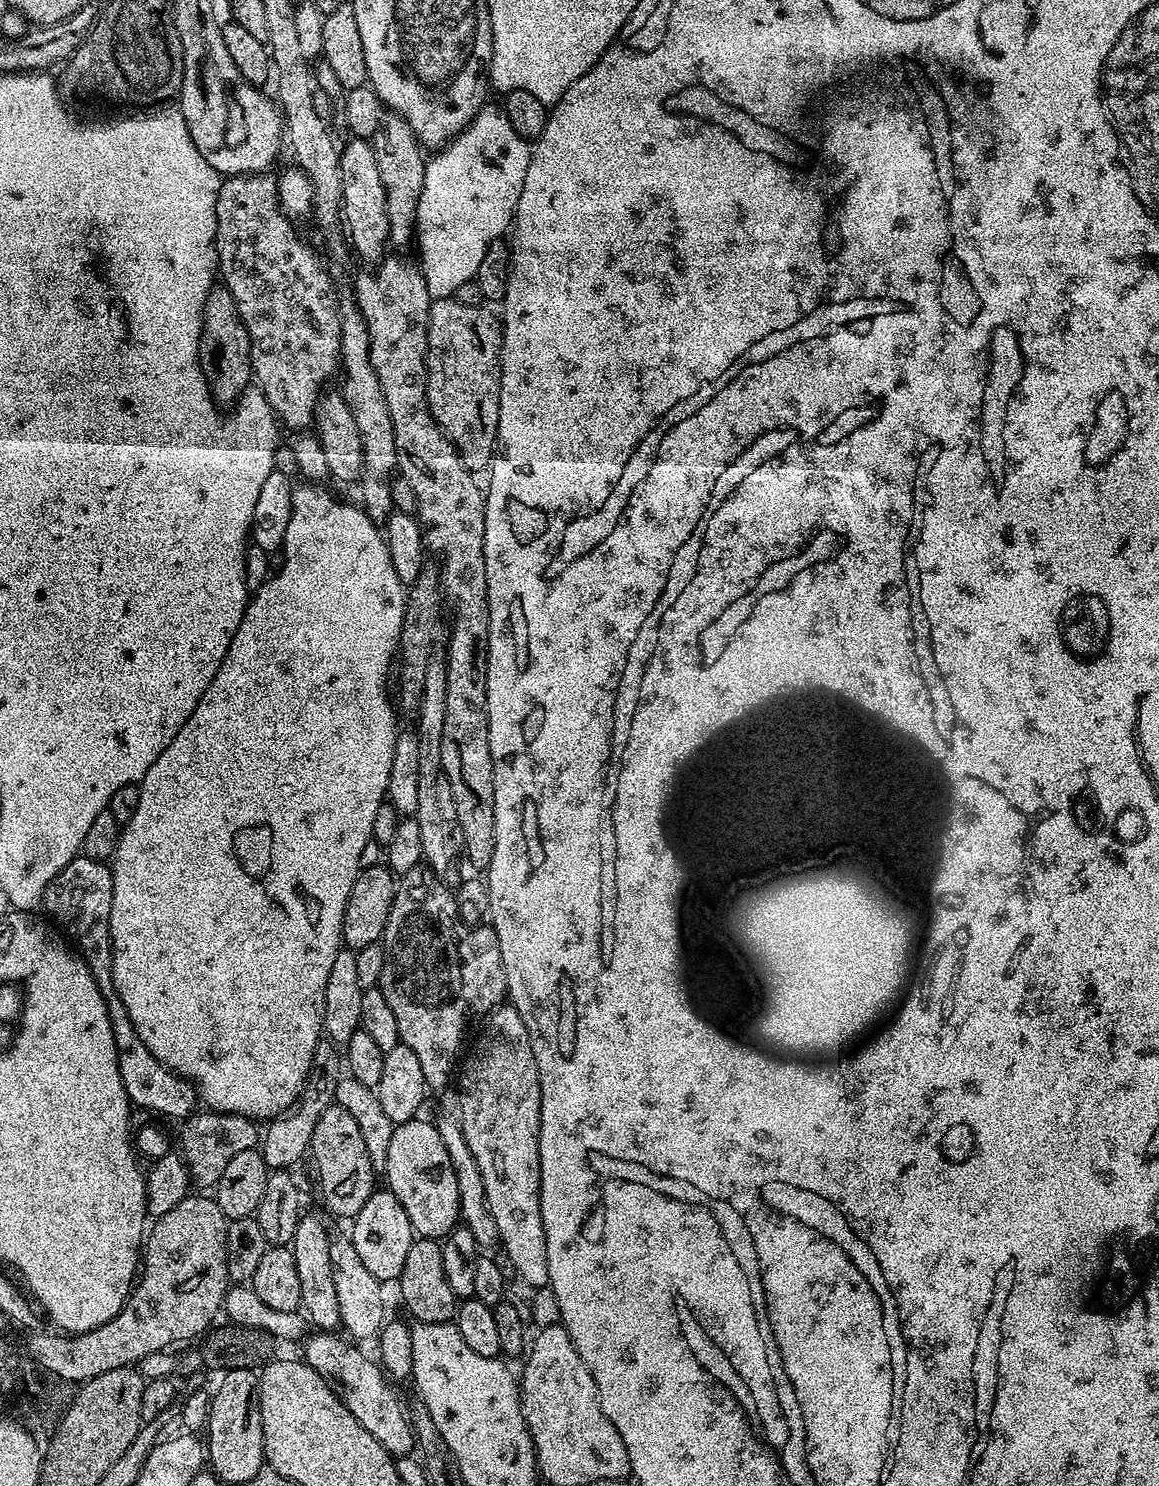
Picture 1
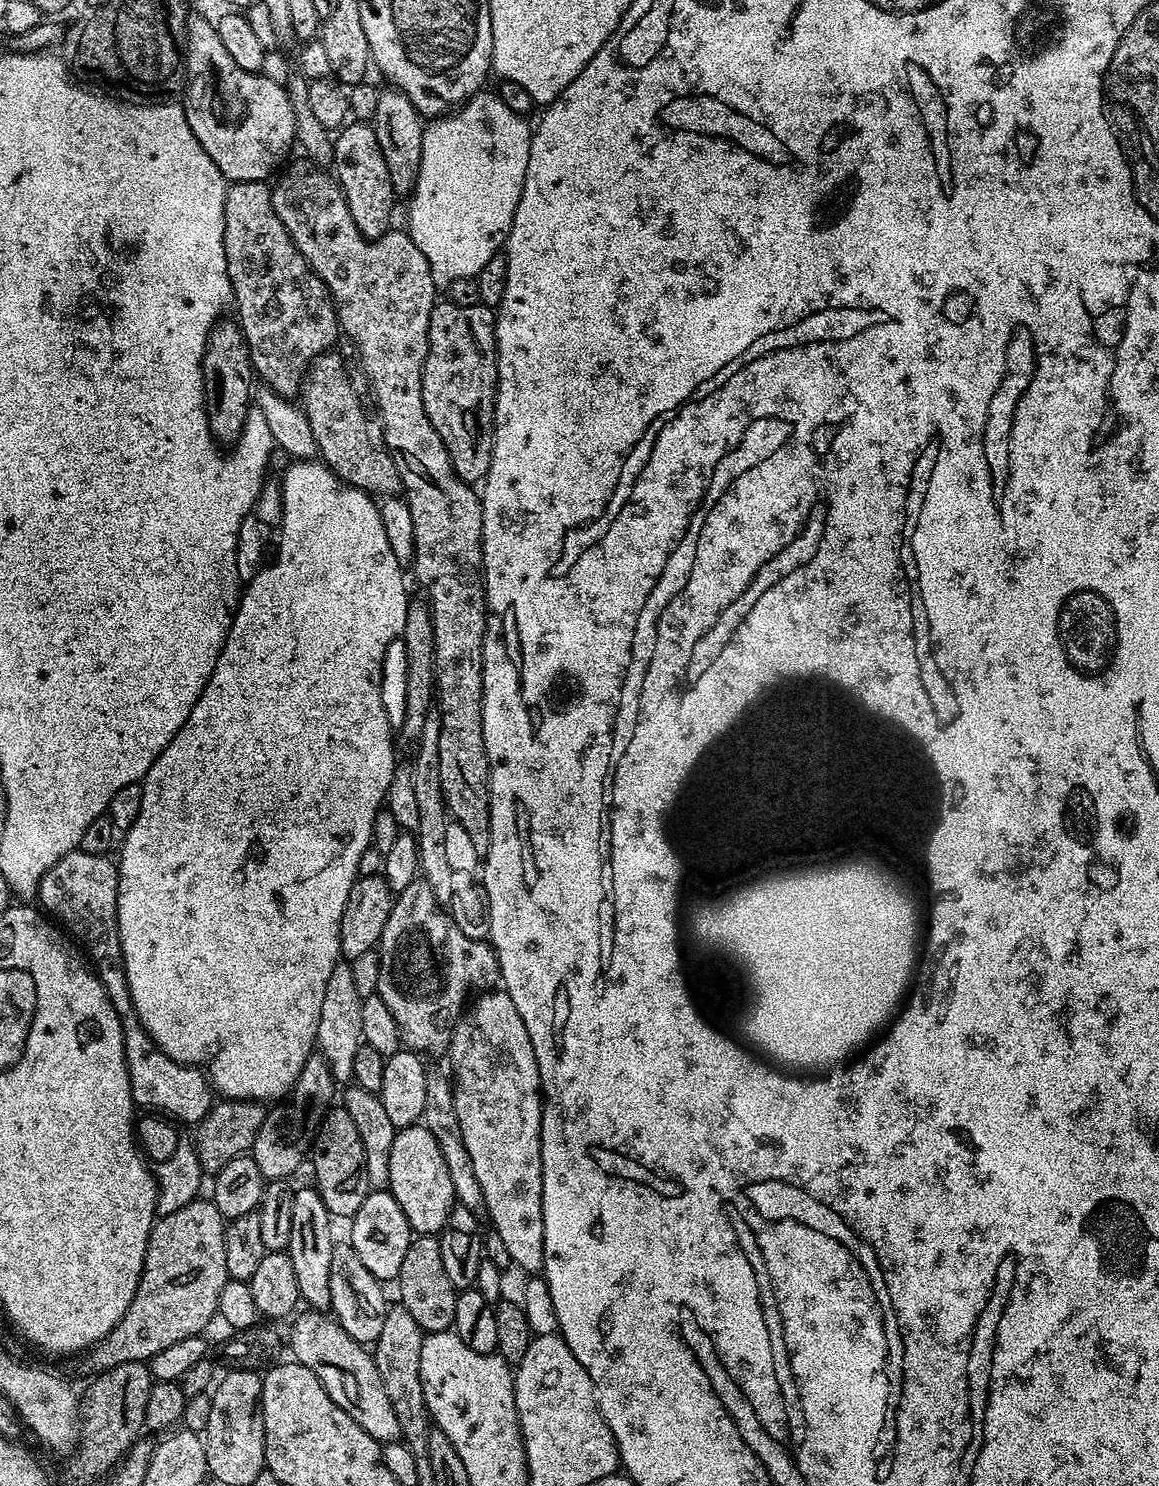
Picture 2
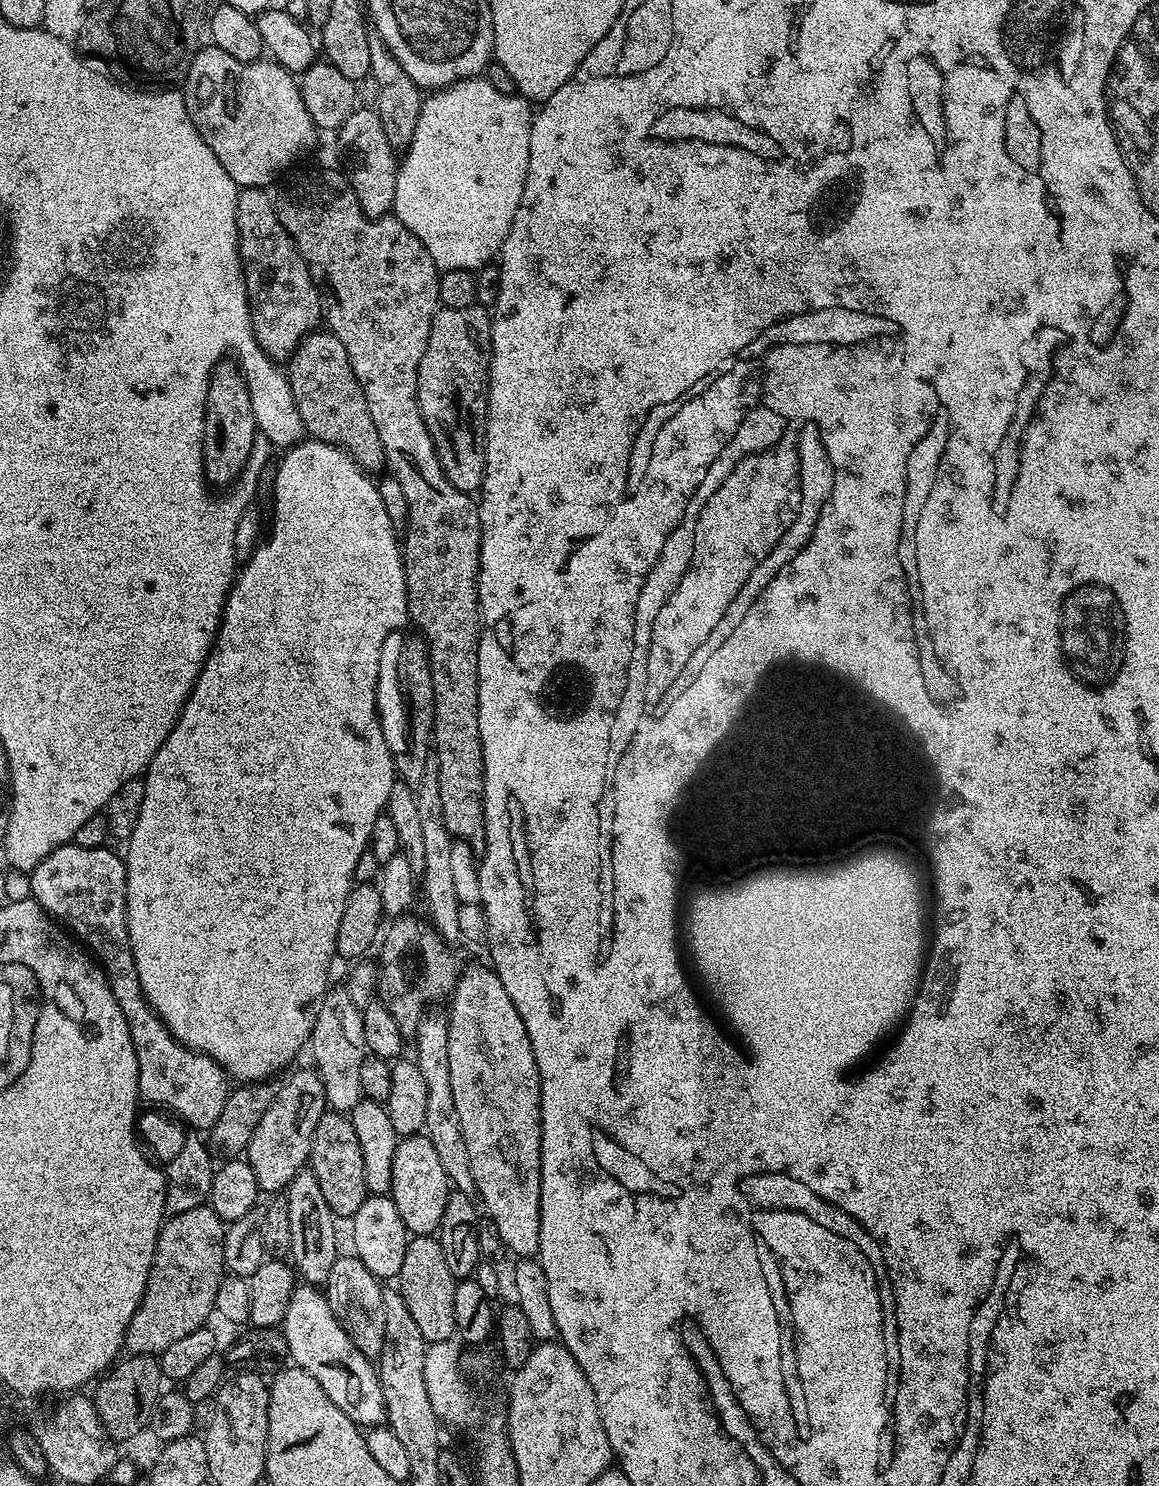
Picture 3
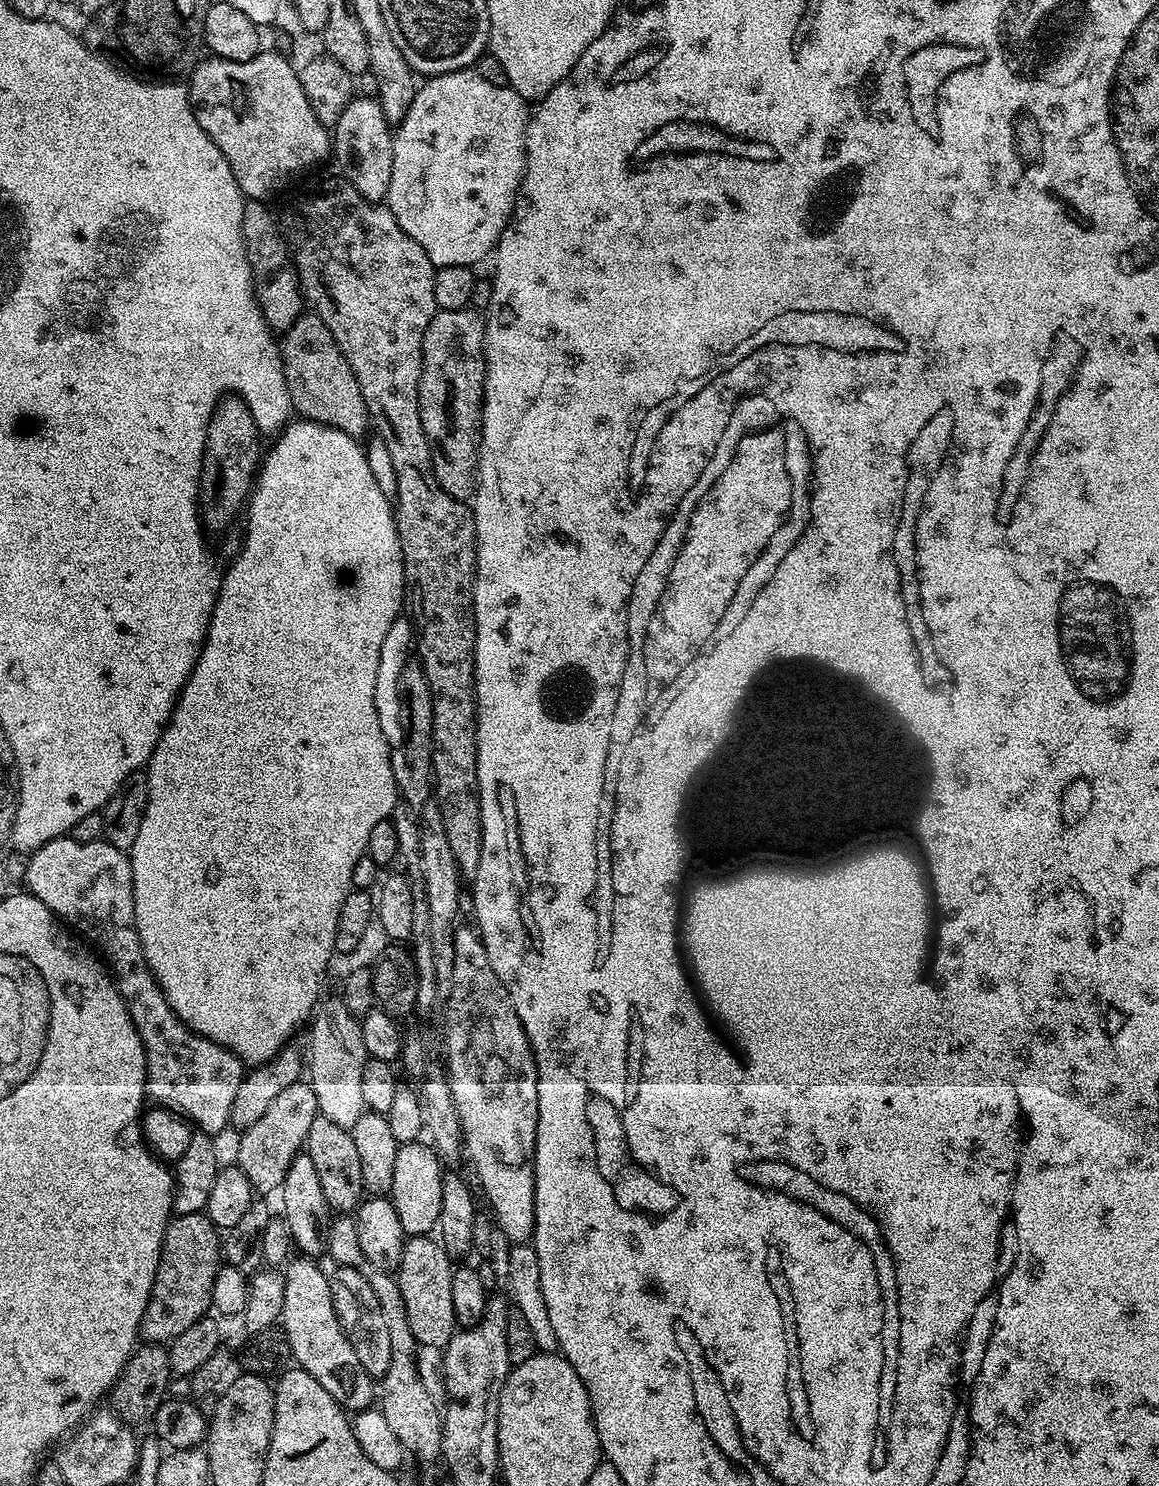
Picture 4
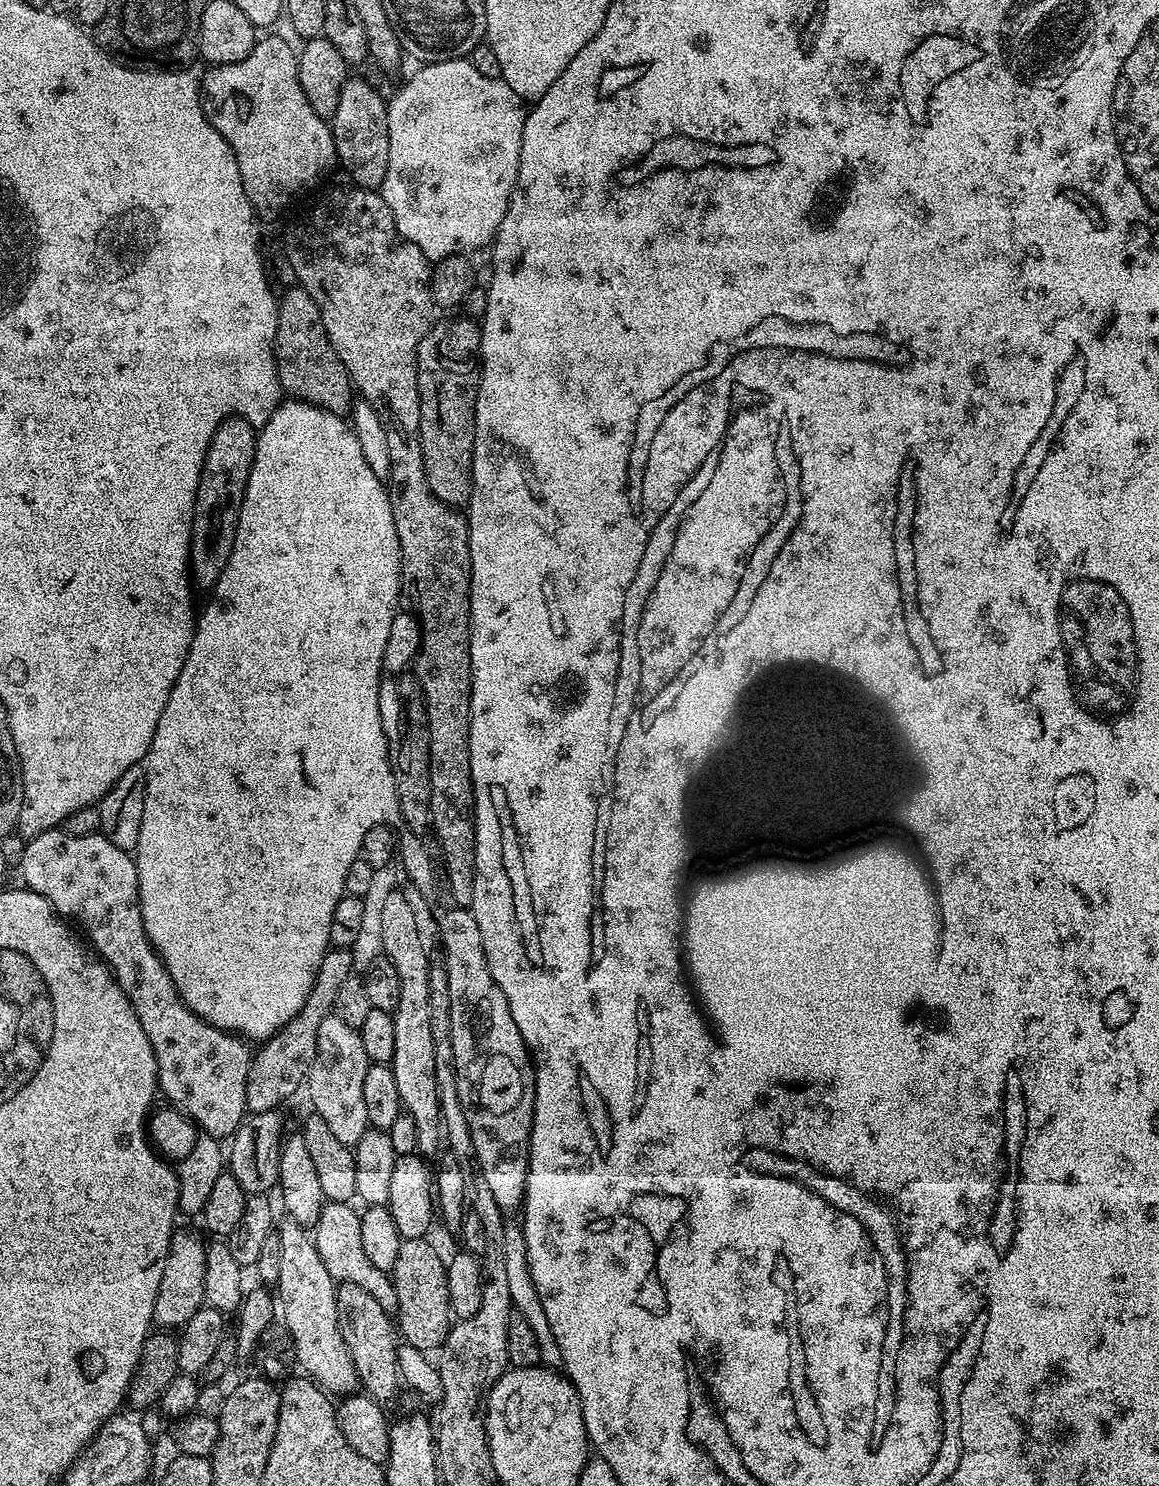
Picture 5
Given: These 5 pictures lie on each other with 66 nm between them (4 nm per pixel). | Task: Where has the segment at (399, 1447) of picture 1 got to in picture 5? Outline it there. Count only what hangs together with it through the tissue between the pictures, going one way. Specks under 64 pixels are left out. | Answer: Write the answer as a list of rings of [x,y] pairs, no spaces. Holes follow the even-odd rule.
[[[291,1218],[281,1219],[278,1224],[278,1235],[282,1262],[278,1265],[278,1278],[275,1287],[280,1288],[278,1300],[282,1305],[282,1323],[288,1327],[290,1334],[294,1334],[296,1364],[299,1367],[304,1367],[308,1371],[305,1373],[329,1394],[337,1394],[336,1392],[340,1392],[339,1394],[355,1393],[360,1380],[350,1350],[347,1349],[339,1329],[338,1306],[336,1305],[337,1281],[330,1278],[330,1270],[326,1270],[322,1258],[318,1258],[316,1241],[305,1225],[299,1224],[297,1220]]]

